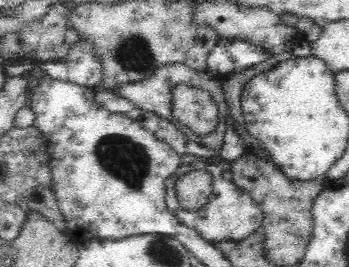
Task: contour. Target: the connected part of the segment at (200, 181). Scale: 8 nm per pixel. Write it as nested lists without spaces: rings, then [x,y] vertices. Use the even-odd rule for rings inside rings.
[[[192,170],[175,180],[177,202],[187,211],[200,210],[210,198],[213,182],[203,170]]]

